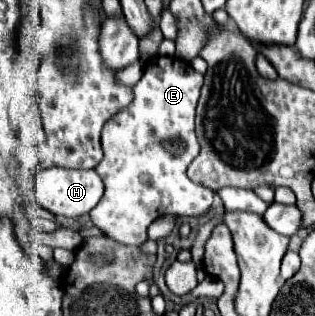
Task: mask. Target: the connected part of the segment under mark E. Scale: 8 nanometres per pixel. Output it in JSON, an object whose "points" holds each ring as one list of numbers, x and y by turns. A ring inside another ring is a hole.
{"points":[[153,56,145,64,141,80,133,86,133,104,103,126,101,144,105,156,95,170,105,184,105,194,89,214,93,224,117,244,141,246,147,240,149,224,163,214,203,216,217,194,226,200,226,210,249,210,255,214,267,210,269,204,251,190,234,187,211,190,187,178,185,170,199,150,195,138,195,108,201,86,203,74,195,72,189,62],[165,142,181,144,183,152,171,154,165,150]]}

